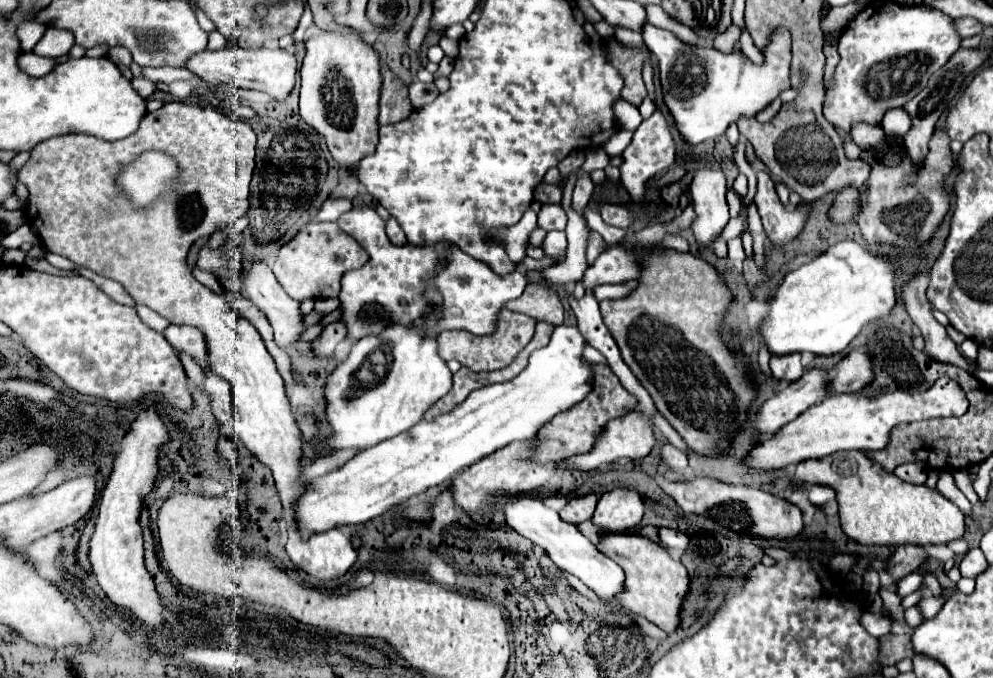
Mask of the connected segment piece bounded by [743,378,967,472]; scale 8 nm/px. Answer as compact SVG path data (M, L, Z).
M939 378L929 390L911 394L905 390L885 392L875 398L855 394L831 394L821 404L807 408L793 422L785 424L773 438L761 440L751 454L743 458L749 470L781 470L809 458L823 458L839 450L881 450L889 440L889 430L901 422L931 420L943 416L963 416L967 398L961 386L951 378Z

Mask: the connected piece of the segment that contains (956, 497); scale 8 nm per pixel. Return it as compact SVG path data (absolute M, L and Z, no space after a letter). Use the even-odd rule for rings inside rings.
M941 472L939 474L939 480L937 480L937 492L943 494L947 500L953 500L955 506L959 506L967 518L971 518L971 504L969 500L963 496L963 492L955 486L955 480L953 480L953 474L951 472Z

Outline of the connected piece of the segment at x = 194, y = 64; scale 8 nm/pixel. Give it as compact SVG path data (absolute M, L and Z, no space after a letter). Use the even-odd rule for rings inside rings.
M227 46L223 50L215 52L199 52L189 58L185 64L191 72L195 72L199 78L213 82L213 84L229 84L233 88L249 88L249 90L261 90L267 92L275 100L285 100L295 84L295 70L297 70L297 58L295 54L281 50L281 48L253 48L243 50L237 46Z

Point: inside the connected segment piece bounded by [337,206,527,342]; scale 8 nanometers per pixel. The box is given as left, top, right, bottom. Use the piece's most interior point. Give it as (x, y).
(391, 287)

